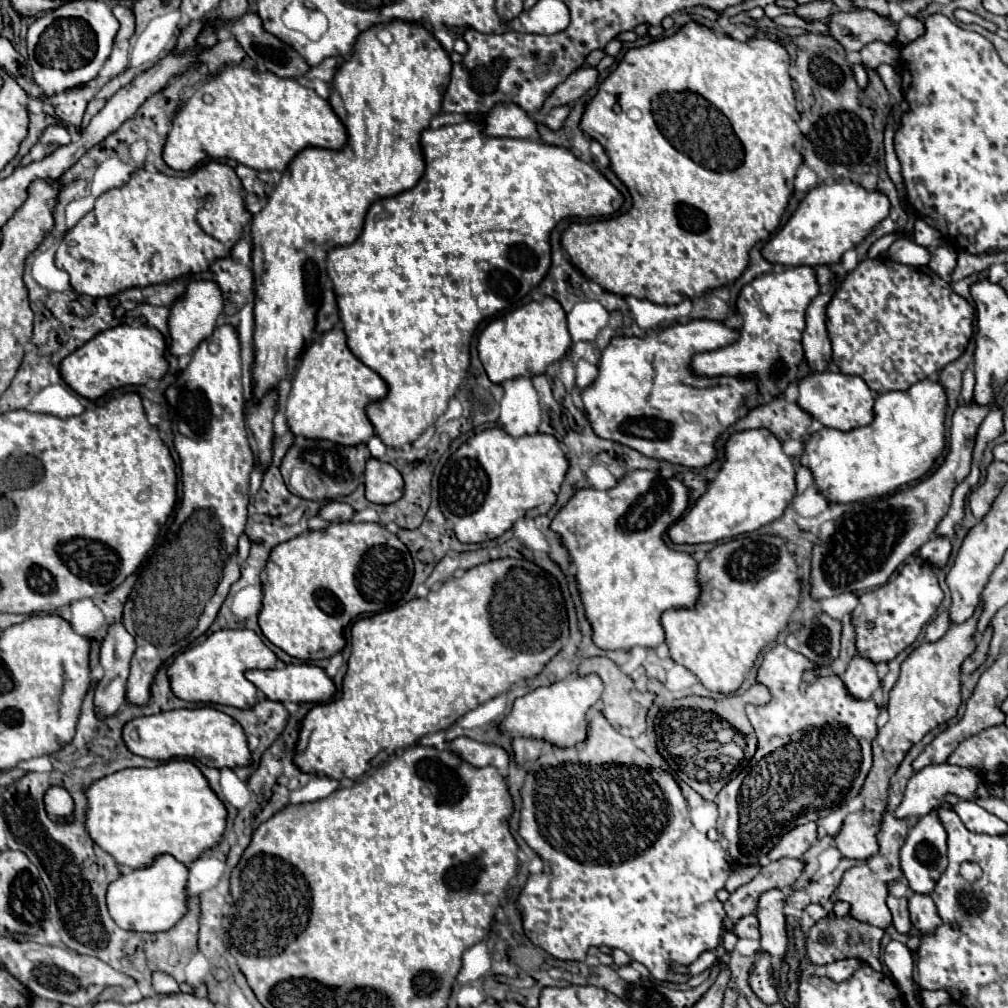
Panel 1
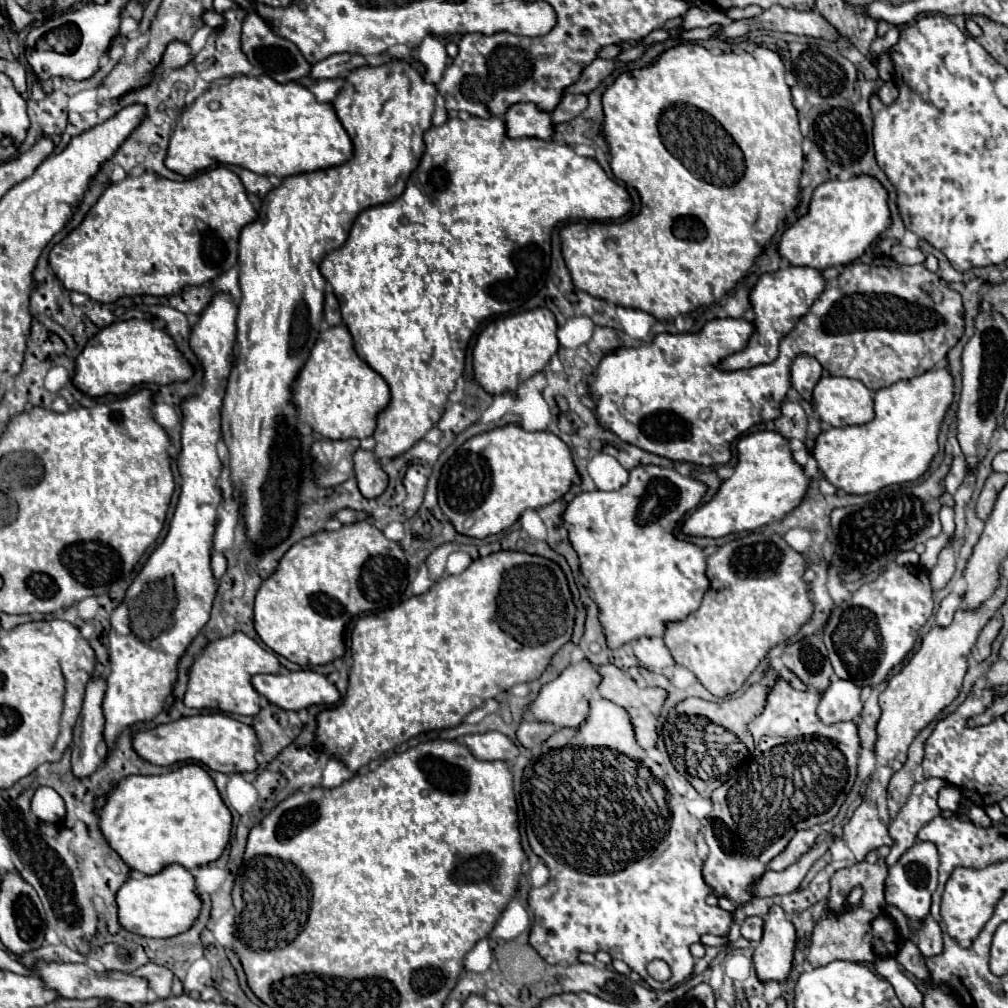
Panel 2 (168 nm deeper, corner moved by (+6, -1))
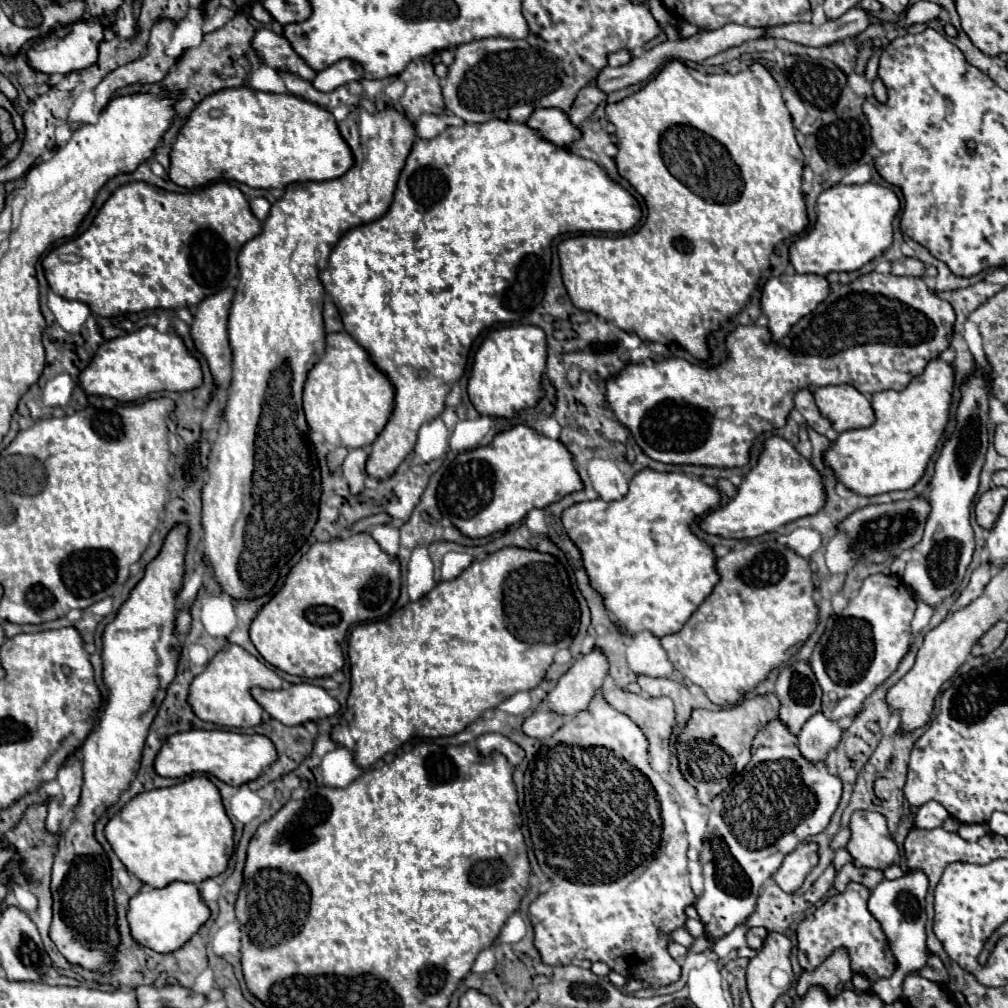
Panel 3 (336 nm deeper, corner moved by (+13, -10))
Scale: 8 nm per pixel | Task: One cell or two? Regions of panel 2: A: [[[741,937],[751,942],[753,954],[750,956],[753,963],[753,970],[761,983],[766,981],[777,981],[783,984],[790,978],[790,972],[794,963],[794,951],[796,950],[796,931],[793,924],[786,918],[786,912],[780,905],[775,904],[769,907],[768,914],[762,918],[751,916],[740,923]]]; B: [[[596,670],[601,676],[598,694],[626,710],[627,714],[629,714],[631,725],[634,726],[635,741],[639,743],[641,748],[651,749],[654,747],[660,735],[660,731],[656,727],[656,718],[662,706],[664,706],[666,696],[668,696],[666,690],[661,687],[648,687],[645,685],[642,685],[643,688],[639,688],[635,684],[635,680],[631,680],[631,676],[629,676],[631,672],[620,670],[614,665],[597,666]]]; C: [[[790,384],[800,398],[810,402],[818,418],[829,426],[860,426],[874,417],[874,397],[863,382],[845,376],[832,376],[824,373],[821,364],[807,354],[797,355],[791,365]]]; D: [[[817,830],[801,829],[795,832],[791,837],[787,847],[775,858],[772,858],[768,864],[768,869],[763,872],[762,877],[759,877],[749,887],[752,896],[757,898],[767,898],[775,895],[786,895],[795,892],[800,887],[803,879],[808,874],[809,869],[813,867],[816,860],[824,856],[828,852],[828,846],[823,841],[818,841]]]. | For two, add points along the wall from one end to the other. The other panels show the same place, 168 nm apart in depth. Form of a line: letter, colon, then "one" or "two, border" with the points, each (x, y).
A: two, border (763, 918), (762, 935), (757, 942), (752, 944)
B: one
C: two, border (823, 372), (812, 390), (810, 403)
D: two, border (818, 841), (785, 868), (780, 870), (768, 869)

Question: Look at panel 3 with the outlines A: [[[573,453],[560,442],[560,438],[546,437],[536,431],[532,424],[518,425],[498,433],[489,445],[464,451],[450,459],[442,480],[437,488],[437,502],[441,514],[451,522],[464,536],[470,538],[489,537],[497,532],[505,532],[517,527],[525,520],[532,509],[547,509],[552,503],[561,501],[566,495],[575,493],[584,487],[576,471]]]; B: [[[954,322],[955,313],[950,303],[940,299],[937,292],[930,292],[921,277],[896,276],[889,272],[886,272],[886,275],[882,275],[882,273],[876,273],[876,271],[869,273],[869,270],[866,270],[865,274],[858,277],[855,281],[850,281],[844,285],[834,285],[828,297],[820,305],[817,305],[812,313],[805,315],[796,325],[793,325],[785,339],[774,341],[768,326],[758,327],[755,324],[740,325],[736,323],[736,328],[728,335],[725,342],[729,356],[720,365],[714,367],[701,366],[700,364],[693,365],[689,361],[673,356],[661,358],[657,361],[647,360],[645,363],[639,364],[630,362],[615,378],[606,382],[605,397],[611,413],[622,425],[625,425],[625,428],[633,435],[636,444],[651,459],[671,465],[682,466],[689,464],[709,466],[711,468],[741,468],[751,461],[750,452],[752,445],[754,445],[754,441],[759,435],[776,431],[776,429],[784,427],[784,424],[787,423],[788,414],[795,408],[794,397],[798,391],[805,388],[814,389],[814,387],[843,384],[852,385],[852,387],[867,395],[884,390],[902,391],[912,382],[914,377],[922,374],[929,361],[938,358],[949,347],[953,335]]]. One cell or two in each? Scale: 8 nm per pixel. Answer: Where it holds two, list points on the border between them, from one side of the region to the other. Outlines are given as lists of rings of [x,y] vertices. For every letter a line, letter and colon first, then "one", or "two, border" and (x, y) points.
A: one
B: one

